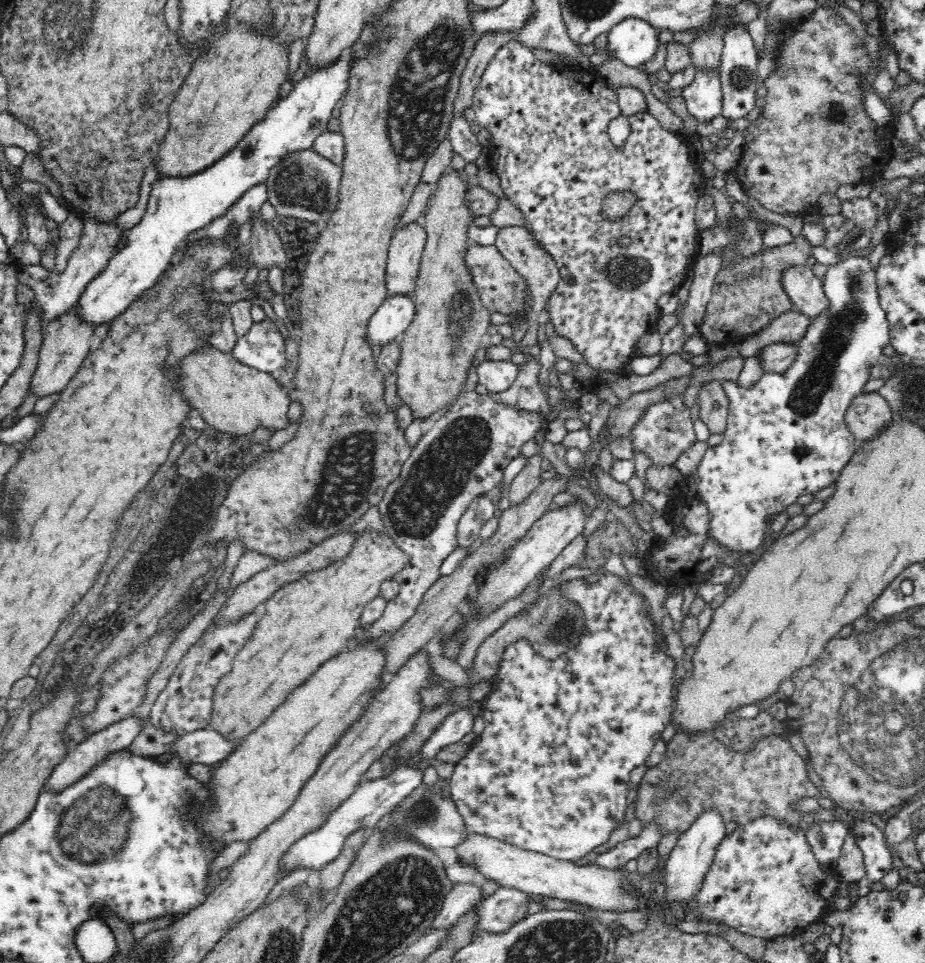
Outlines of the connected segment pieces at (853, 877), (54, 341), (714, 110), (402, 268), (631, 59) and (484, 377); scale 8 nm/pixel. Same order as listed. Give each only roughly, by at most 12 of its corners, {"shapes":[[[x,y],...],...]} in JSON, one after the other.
{"shapes":[[[852,829],[835,872],[845,883],[865,876],[863,852]],[[75,307],[42,334],[27,394],[60,392],[93,348]],[[695,68],[683,86],[688,114],[712,120],[723,103],[719,70]],[[422,224],[394,232],[386,297],[412,297],[425,240]],[[626,18],[607,32],[612,58],[637,67],[658,52],[658,30]],[[508,360],[476,366],[479,382],[493,396],[510,388],[518,372]]]}

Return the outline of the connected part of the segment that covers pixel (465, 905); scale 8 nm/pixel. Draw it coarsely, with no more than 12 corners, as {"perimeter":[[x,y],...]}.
{"perimeter":[[475,883],[456,884],[425,932],[445,930],[479,898]]}

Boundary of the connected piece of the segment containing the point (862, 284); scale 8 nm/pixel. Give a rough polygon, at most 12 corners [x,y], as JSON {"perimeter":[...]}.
{"perimeter":[[868,256],[826,265],[790,366],[723,382],[695,482],[724,553],[834,484],[890,344]]}

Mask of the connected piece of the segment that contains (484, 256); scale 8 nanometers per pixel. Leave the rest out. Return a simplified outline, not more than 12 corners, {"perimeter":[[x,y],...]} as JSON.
{"perimeter":[[495,244],[463,261],[490,315],[525,316],[527,282]]}

